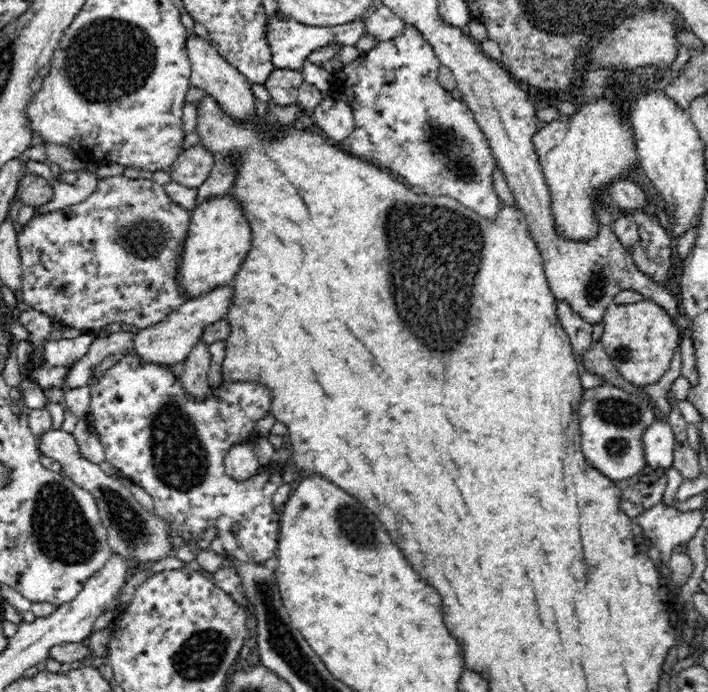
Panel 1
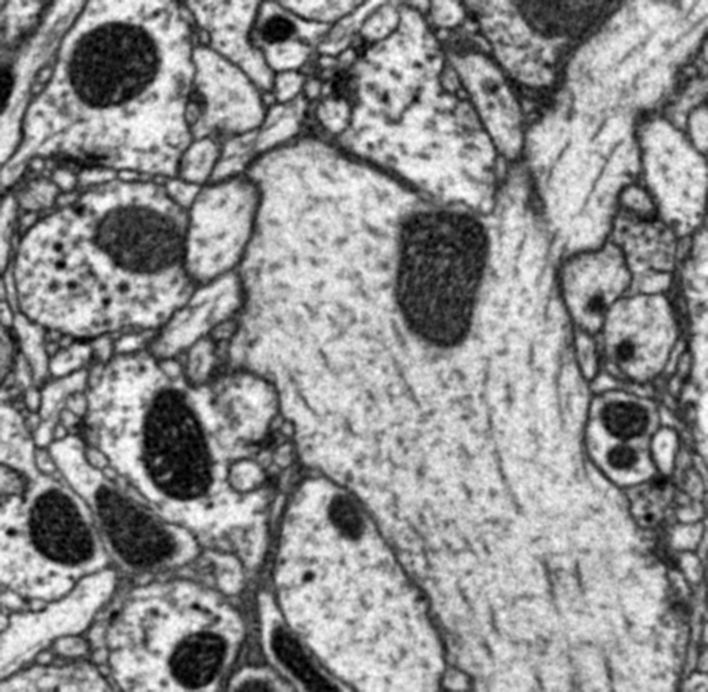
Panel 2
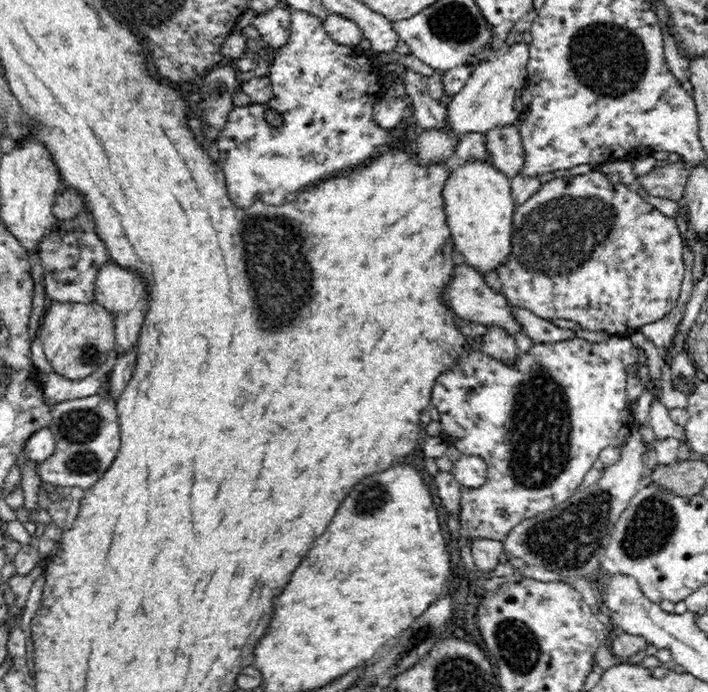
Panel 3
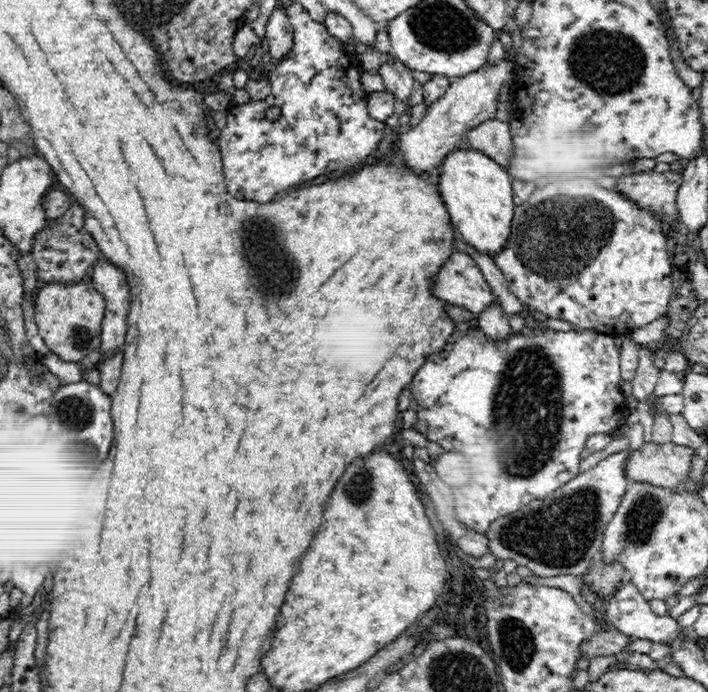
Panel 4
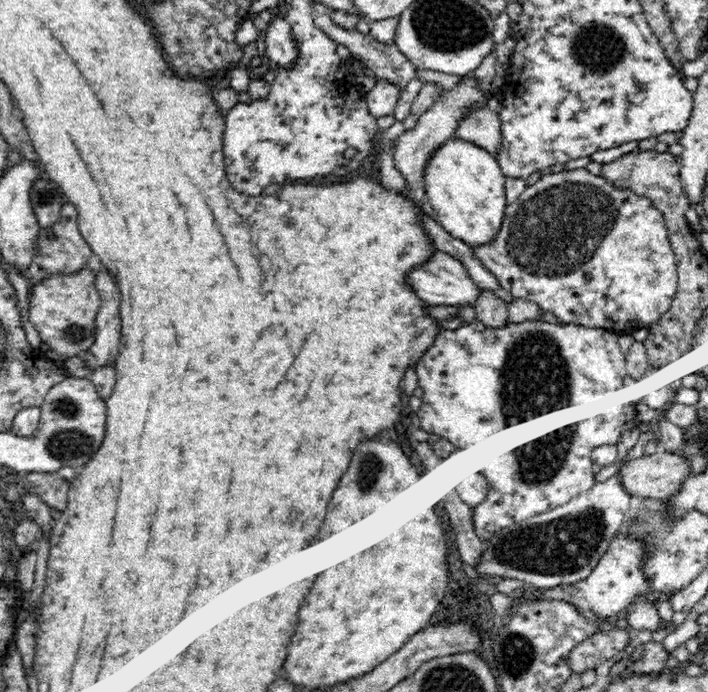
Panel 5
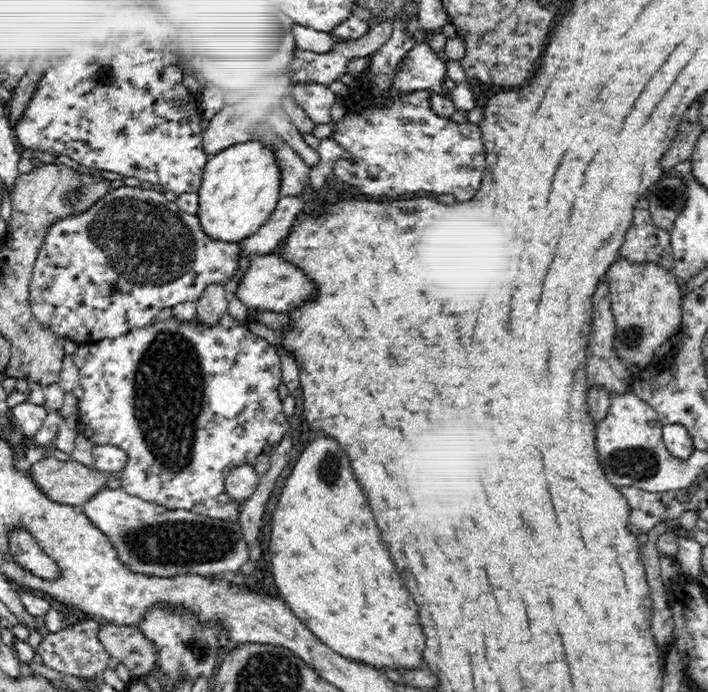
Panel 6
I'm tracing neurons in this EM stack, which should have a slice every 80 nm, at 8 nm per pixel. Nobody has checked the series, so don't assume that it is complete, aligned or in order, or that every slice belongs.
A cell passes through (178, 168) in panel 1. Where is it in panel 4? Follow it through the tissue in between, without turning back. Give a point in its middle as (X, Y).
(493, 138)

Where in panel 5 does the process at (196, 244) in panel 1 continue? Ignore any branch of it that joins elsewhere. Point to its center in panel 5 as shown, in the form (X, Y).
(465, 191)

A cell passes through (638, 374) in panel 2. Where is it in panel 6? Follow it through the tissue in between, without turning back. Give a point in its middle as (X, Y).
(647, 302)

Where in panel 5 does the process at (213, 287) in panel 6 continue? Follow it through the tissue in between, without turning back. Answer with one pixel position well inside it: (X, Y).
(492, 314)

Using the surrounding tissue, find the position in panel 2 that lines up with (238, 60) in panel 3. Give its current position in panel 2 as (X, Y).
(468, 53)

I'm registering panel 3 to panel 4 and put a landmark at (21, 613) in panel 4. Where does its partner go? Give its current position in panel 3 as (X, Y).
(10, 616)

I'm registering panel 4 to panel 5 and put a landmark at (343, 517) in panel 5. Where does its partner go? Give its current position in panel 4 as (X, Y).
(339, 521)

